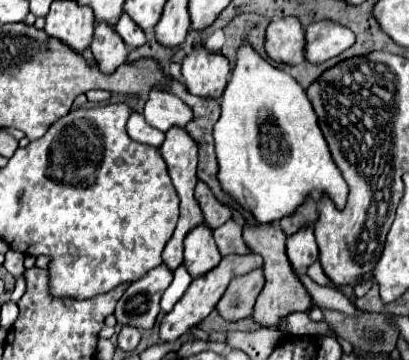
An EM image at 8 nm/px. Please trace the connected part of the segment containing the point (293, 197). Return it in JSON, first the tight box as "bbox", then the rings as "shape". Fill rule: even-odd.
{"bbox":[215,45,349,223],"shape":[[[243,45],[237,55],[237,65],[231,73],[227,89],[221,97],[221,117],[215,123],[215,153],[219,163],[217,179],[221,189],[237,201],[239,207],[249,211],[257,223],[277,223],[283,217],[295,213],[305,199],[317,191],[329,197],[337,209],[347,203],[349,187],[331,159],[325,137],[317,125],[315,111],[303,91],[303,87],[283,69],[271,65],[249,45]]]}

